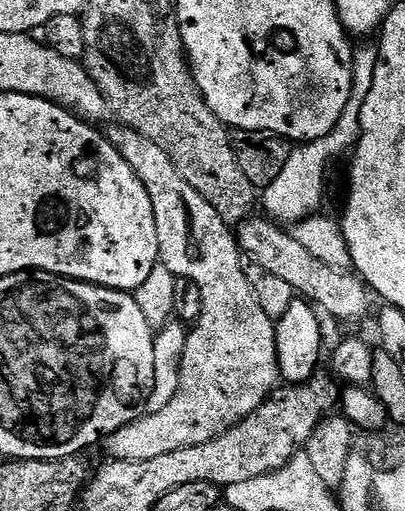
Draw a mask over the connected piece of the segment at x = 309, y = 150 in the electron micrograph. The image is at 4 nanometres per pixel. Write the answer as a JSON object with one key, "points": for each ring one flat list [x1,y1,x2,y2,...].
{"points":[[378,50,355,52,353,65,353,89,349,97,349,105,345,105,345,113,341,113,341,121,323,139,303,141,292,150,289,161,285,161,285,169,275,178,268,187,262,188,261,207,263,207,272,220,283,225,294,225,311,215,320,214,324,210,323,198,327,195,327,170,334,159,339,159,343,154,354,148,359,142,361,133,361,109,365,105,365,97,369,97,369,89,373,89,373,73,377,69,379,60]]}

